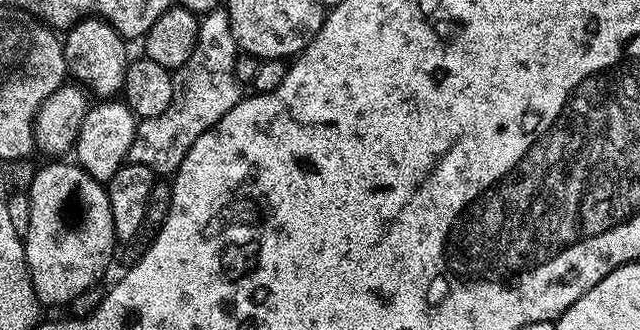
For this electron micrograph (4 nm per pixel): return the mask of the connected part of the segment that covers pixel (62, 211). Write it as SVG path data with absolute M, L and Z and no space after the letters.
M55 159L51 165L43 165L31 181L29 196L29 231L25 235L27 251L27 270L31 272L31 286L37 295L40 306L70 306L81 291L100 284L103 272L111 265L111 256L115 253L117 242L113 231L113 211L109 211L107 190L100 182L91 178L78 164L66 165L66 160Z

